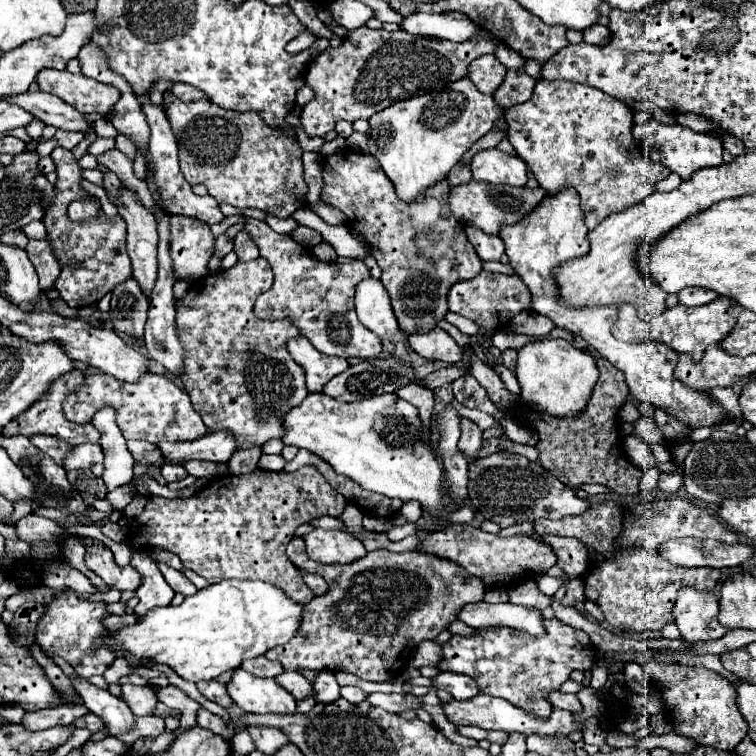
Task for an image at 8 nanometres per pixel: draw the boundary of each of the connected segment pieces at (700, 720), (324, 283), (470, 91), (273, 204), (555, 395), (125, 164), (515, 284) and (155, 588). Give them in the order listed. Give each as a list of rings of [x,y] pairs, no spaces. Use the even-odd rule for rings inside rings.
[[[653,663],[647,667],[647,675],[653,677],[661,689],[665,711],[675,733],[687,735],[701,745],[721,751],[733,751],[747,735],[747,721],[735,703],[735,685],[727,683],[727,679],[719,673],[705,667],[685,667],[679,663]]]
[[[251,219],[245,229],[251,233],[261,257],[271,263],[275,273],[273,287],[255,303],[255,315],[259,319],[291,319],[291,323],[295,323],[295,327],[315,345],[315,349],[325,355],[337,355],[343,359],[373,359],[381,355],[383,343],[357,319],[353,305],[355,285],[369,277],[369,269],[363,261],[355,261],[355,267],[321,263],[289,235],[275,233],[265,221],[259,219]]]
[[[471,79],[453,81],[437,95],[419,95],[399,101],[369,119],[369,153],[393,181],[399,199],[415,201],[421,191],[435,185],[459,163],[463,153],[481,139],[503,115],[495,99],[475,89]]]
[[[167,93],[163,95],[163,107],[179,145],[181,173],[191,185],[203,183],[209,189],[209,195],[217,199],[217,203],[229,203],[237,209],[253,207],[281,219],[289,217],[293,211],[307,205],[307,183],[303,179],[301,163],[303,149],[299,147],[295,137],[291,137],[289,133],[279,133],[279,129],[271,131],[269,125],[257,113],[227,111],[207,99],[183,103],[175,95]]]
[[[543,339],[519,349],[515,375],[521,385],[521,399],[529,407],[551,413],[553,417],[573,417],[587,407],[587,397],[593,393],[599,371],[595,359],[589,353],[575,349],[569,341]]]
[[[111,149],[103,155],[97,157],[97,163],[109,171],[113,171],[129,189],[133,189],[137,193],[137,197],[141,199],[141,203],[153,211],[153,199],[151,199],[151,193],[147,189],[147,181],[141,181],[133,175],[133,163],[119,151],[119,149]]]
[[[481,271],[471,281],[455,283],[449,291],[449,311],[463,315],[471,321],[475,321],[479,327],[487,329],[485,335],[477,335],[475,339],[487,339],[499,329],[507,329],[511,319],[521,311],[533,311],[531,309],[531,293],[527,285],[517,275],[503,275],[503,273],[489,273]]]
[[[135,551],[131,557],[131,565],[143,575],[143,585],[135,591],[139,597],[135,613],[145,615],[149,609],[167,607],[175,591],[163,579],[161,571],[157,569],[157,563],[145,551]]]

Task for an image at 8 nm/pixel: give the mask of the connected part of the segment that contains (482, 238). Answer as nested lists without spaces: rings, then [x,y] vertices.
[[[473,225],[465,227],[465,233],[467,233],[469,243],[475,247],[477,255],[483,261],[499,261],[501,255],[505,253],[505,245],[499,237],[491,237],[491,235],[483,233],[481,229],[475,229]]]

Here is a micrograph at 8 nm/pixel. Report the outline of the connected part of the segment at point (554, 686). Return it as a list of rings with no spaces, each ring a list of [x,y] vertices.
[[[545,619],[545,625],[547,625],[547,629],[541,635],[529,635],[519,629],[477,629],[477,633],[471,637],[453,635],[443,645],[443,661],[439,661],[437,669],[469,675],[475,679],[475,683],[483,695],[503,697],[523,711],[535,713],[537,717],[547,717],[547,713],[551,713],[551,709],[553,709],[551,703],[547,701],[549,693],[557,691],[575,669],[591,671],[597,661],[597,647],[591,643],[591,639],[585,631],[573,629],[565,623],[561,623],[559,619]]]

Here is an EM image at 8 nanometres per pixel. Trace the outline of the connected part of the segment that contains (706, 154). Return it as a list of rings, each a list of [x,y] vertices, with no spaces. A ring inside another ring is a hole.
[[[651,119],[643,125],[635,125],[635,141],[645,145],[655,145],[655,149],[661,153],[661,163],[669,171],[677,173],[681,179],[689,179],[697,169],[717,167],[723,163],[723,145],[717,137],[691,131],[689,127],[683,127],[677,123],[665,125],[665,123],[659,123],[657,119]]]

